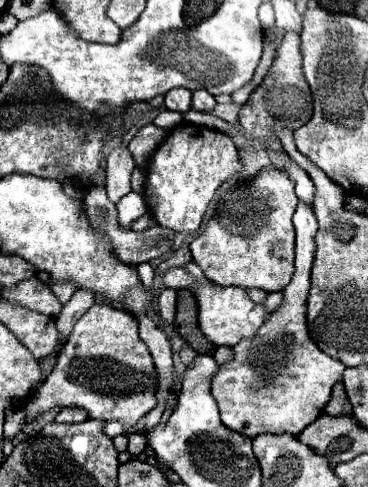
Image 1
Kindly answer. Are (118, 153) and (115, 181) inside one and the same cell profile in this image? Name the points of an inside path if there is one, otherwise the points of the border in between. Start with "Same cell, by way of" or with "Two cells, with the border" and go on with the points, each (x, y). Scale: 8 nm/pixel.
Same cell, by way of (112, 167)

